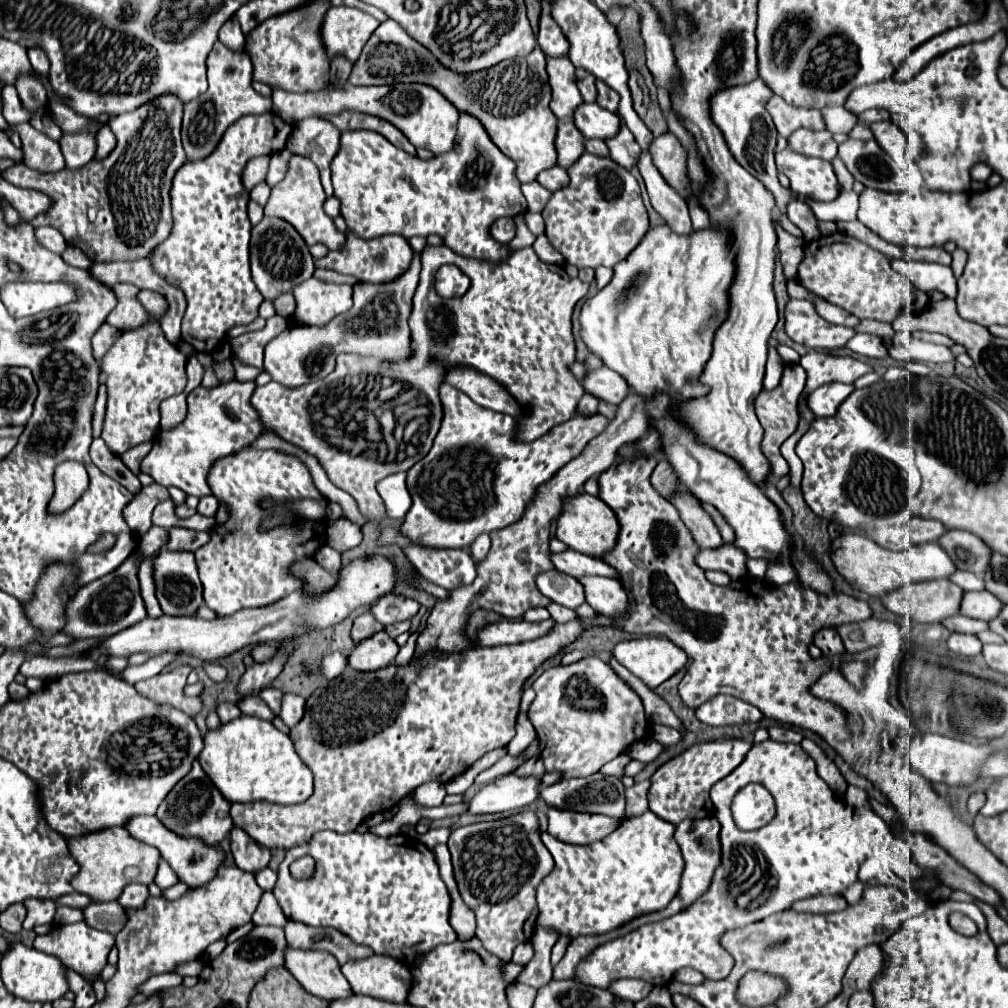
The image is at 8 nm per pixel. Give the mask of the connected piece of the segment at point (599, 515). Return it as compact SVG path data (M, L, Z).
M578 493L562 503L562 513L556 519L556 537L566 543L570 549L586 553L590 557L602 557L606 551L610 551L616 545L618 539L618 521L616 515L606 503L598 497L592 497L588 493Z

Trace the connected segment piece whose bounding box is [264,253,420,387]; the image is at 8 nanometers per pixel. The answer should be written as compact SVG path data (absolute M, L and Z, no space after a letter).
M414 253L410 269L392 283L356 283L354 307L334 317L326 327L294 327L280 333L264 347L264 371L284 387L300 387L324 379L334 371L338 353L374 355L384 359L410 357L410 329L408 315L412 311L412 297L418 285L420 253Z

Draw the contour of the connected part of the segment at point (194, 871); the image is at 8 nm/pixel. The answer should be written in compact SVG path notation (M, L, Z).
M136 815L136 817L128 819L128 825L124 825L124 829L126 829L136 841L156 847L156 849L160 851L160 857L166 859L166 861L170 863L170 867L176 871L178 879L180 879L182 883L186 883L188 887L192 887L192 889L194 889L194 887L202 887L204 883L208 883L208 881L216 875L218 867L220 867L222 861L224 861L224 853L222 853L220 847L208 847L208 845L204 845L204 843L198 841L198 839L182 839L182 837L178 837L176 833L168 831L156 817L150 817L150 815Z

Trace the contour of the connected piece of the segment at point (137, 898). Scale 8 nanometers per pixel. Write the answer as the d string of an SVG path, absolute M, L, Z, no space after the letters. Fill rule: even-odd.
M130 883L128 887L124 887L124 891L120 893L118 903L124 907L144 907L144 901L148 899L148 887L146 885L138 885L138 883Z

